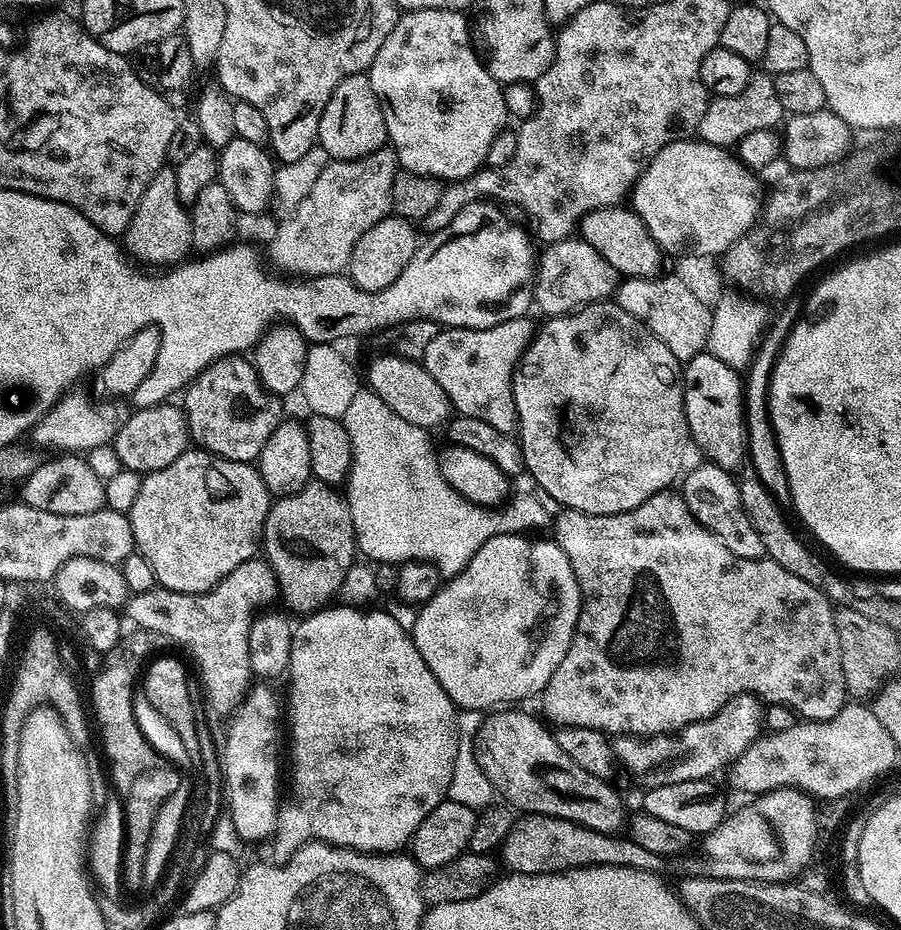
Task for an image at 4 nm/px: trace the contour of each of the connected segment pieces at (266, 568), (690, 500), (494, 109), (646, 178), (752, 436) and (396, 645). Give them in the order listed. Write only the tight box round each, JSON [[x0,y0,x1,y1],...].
[[126,558,278,714],[682,462,765,559],[366,8,508,182],[630,138,762,258],[744,303,802,506],[271,606,458,864]]

